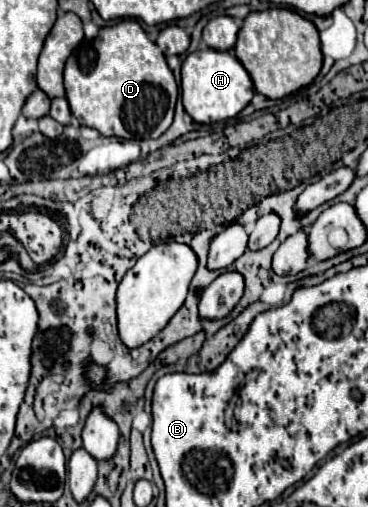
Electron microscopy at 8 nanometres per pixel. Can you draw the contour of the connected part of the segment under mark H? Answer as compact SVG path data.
M199 48L189 54L181 68L181 100L185 112L199 124L213 124L237 116L253 98L253 82L233 52Z

